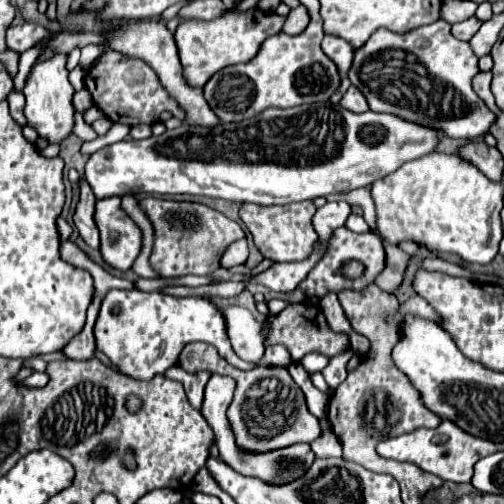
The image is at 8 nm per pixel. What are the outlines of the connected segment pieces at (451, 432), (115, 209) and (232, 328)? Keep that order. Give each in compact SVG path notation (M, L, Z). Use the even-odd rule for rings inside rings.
M447 418L435 428L435 430L415 430L411 434L387 438L379 442L377 452L385 458L395 458L401 462L415 462L419 468L443 478L443 480L453 480L453 482L469 482L473 474L473 466L479 458L487 456L491 450L487 450L483 444L485 440L475 438L467 434L465 430L459 430L459 426L453 426L453 422L447 422Z
M119 198L95 202L95 224L101 232L101 254L107 264L129 270L141 250L141 230L123 212Z
M231 306L223 310L227 320L227 334L235 354L251 364L259 364L265 356L263 346L263 320L257 320L249 310Z

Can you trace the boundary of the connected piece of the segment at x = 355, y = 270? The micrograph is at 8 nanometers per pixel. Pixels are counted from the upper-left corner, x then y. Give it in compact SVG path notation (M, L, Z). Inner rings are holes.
M349 261L343 264L343 276L361 278L363 276L363 264L359 264L357 261Z

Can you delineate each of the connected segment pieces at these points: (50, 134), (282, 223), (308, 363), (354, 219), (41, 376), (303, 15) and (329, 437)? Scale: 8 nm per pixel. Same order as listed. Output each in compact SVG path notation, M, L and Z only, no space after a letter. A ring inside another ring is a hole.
M53 52L47 60L37 60L35 66L31 68L29 72L29 78L25 82L25 88L23 88L23 94L27 98L27 104L25 104L25 116L27 116L27 122L33 124L39 132L39 136L47 138L49 142L55 142L59 144L71 130L73 130L73 104L71 104L71 98L73 98L73 86L69 84L69 70L67 70L67 54L59 54L59 52Z
M295 202L291 206L251 206L241 204L239 216L253 234L255 246L259 252L273 260L273 262L301 262L303 258L311 256L311 250L315 248L315 242L319 242L317 232L313 228L313 214L315 214L313 202Z
M307 354L307 356L303 356L303 360L301 360L301 364L305 366L305 370L307 370L309 374L321 372L321 370L327 366L327 362L329 362L329 358L323 356L323 354Z
M351 214L351 216L347 218L345 226L347 226L349 230L353 230L353 232L367 232L367 230L369 230L367 222L365 222L361 216L357 216L357 214Z
M33 372L29 378L23 380L25 386L31 386L31 388L37 388L37 386L45 386L49 382L49 376L47 372Z
M297 6L289 12L287 20L285 20L285 26L283 26L283 32L285 34L299 34L307 28L307 22L309 22L309 12L305 6Z
M321 434L311 446L313 446L313 452L317 458L341 456L341 444L335 434Z

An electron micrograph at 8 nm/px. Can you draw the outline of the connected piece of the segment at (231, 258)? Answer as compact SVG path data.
M243 238L243 240L233 242L233 244L225 250L225 254L223 254L223 258L221 258L221 266L223 266L223 268L231 268L231 266L237 266L237 264L245 264L245 256L247 256L247 242L245 242L245 238Z

